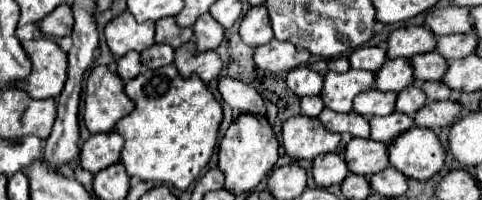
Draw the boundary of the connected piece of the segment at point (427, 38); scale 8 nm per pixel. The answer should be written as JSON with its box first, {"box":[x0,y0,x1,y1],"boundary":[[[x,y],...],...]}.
{"box":[388,26,436,58],"boundary":[[[400,26],[388,38],[388,58],[412,58],[416,54],[432,52],[436,48],[436,36],[428,26]]]}

